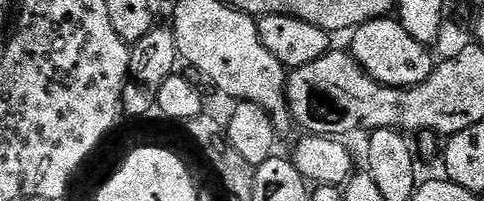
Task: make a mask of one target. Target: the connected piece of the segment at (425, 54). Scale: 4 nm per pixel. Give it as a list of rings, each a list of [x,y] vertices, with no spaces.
[[[398,18],[371,19],[354,28],[351,37],[349,53],[359,62],[361,69],[365,69],[365,73],[369,73],[369,77],[373,77],[381,85],[416,87],[435,71],[437,59],[432,48],[428,44],[418,43],[413,33],[409,33],[409,29],[405,29]]]

